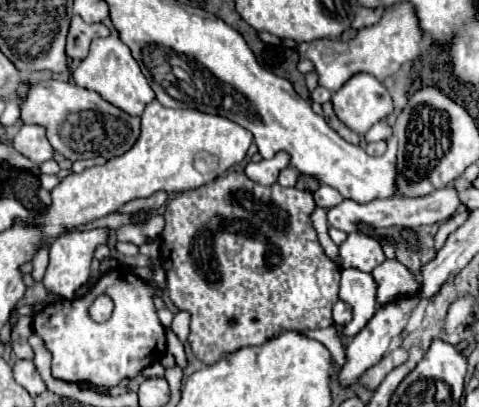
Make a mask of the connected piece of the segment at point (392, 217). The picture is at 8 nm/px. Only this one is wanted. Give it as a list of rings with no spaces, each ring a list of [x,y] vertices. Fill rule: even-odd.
[[[444,187],[432,191],[426,197],[404,199],[404,197],[390,197],[390,199],[374,199],[370,203],[354,203],[352,199],[344,199],[340,205],[328,209],[328,225],[340,231],[364,231],[366,229],[386,229],[386,227],[420,227],[420,225],[434,225],[448,221],[460,207],[456,187]]]

